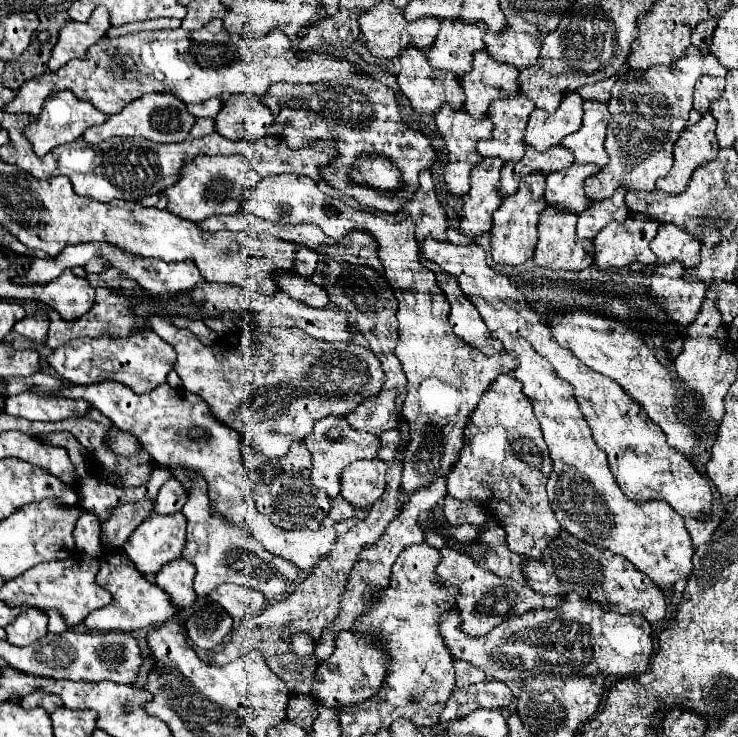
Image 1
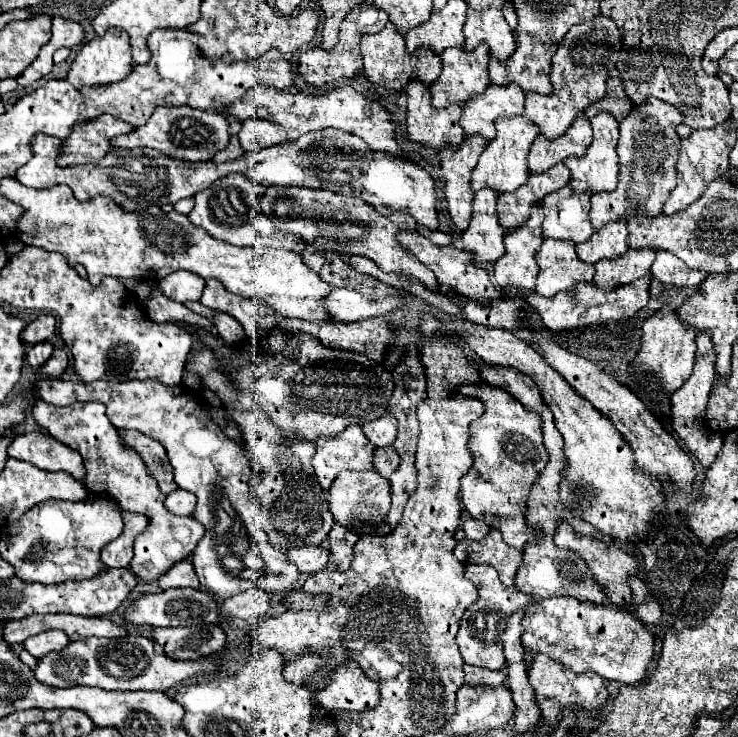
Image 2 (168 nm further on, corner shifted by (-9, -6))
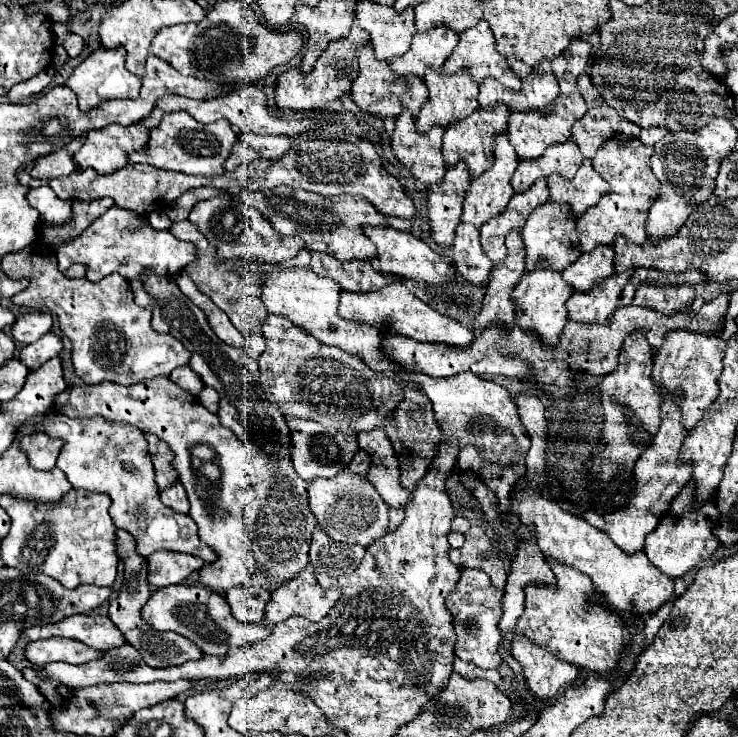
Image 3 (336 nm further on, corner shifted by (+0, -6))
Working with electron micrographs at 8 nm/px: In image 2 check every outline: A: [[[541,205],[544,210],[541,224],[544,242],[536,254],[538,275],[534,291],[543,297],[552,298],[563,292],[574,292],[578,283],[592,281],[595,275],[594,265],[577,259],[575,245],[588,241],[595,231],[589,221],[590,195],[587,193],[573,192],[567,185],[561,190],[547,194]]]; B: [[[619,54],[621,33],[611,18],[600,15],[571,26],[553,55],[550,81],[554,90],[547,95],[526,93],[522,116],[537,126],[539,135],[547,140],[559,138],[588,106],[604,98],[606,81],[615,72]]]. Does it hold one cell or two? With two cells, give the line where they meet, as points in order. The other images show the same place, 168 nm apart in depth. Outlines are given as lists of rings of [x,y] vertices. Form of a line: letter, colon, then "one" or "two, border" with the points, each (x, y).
A: two, border (544, 239), (547, 237), (565, 239), (574, 245)
B: one

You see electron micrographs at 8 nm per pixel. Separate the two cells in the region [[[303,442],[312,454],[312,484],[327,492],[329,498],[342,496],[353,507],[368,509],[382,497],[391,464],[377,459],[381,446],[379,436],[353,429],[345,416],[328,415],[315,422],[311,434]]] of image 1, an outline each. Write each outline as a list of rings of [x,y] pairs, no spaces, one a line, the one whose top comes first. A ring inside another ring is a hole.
[[[328,415],[315,422],[312,432],[303,440],[312,454],[312,471],[310,479],[314,487],[327,492],[331,499],[341,492],[341,472],[352,462],[377,458],[381,441],[379,436],[353,429],[345,416]]]
[[[377,458],[352,462],[341,472],[339,496],[357,509],[370,508],[385,491],[389,468],[391,464]]]

